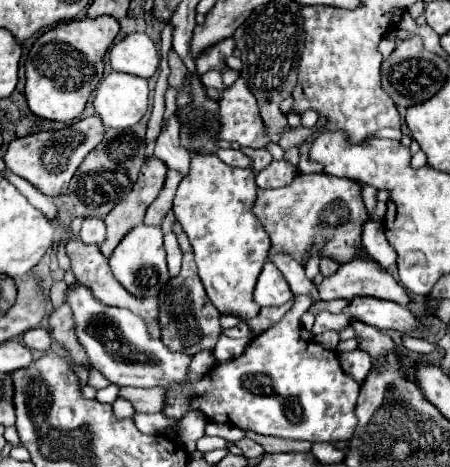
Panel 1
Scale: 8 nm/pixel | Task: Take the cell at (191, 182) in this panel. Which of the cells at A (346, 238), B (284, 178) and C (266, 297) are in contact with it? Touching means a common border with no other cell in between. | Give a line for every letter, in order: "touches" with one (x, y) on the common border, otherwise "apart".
A: touches (259, 221)
B: touches (255, 180)
C: touches (255, 285)

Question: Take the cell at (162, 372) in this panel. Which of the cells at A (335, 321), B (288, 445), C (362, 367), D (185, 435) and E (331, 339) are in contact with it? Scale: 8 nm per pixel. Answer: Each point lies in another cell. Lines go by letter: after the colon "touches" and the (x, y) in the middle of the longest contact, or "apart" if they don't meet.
A: touches (303, 339)
B: touches (279, 436)
C: touches (344, 370)
D: touches (195, 410)
E: touches (324, 347)

